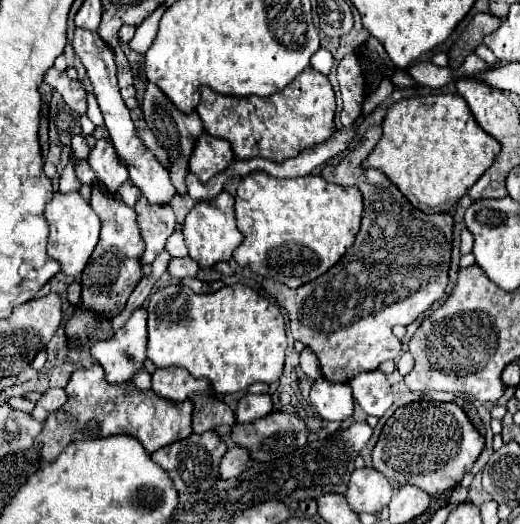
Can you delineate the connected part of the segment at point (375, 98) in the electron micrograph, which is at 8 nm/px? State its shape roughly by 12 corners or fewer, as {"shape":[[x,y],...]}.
{"shape":[[390,79],[366,97],[362,113],[372,113],[390,93],[394,85]]}

